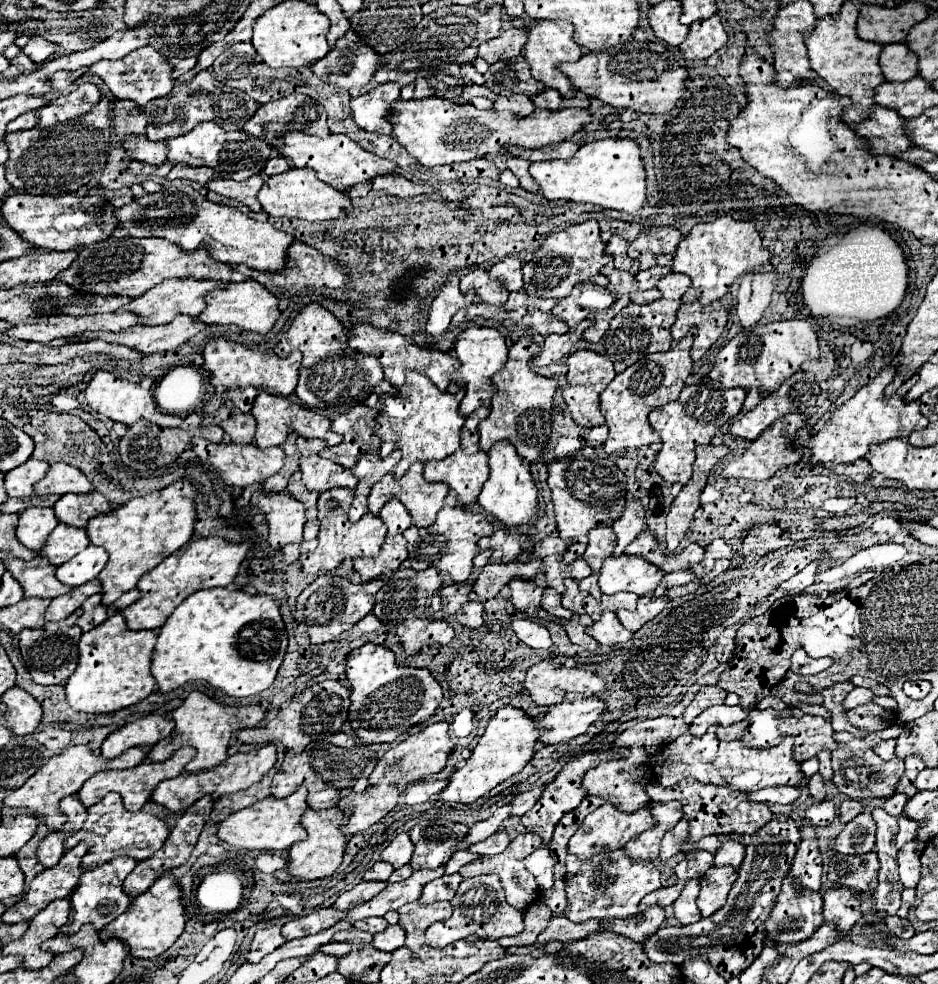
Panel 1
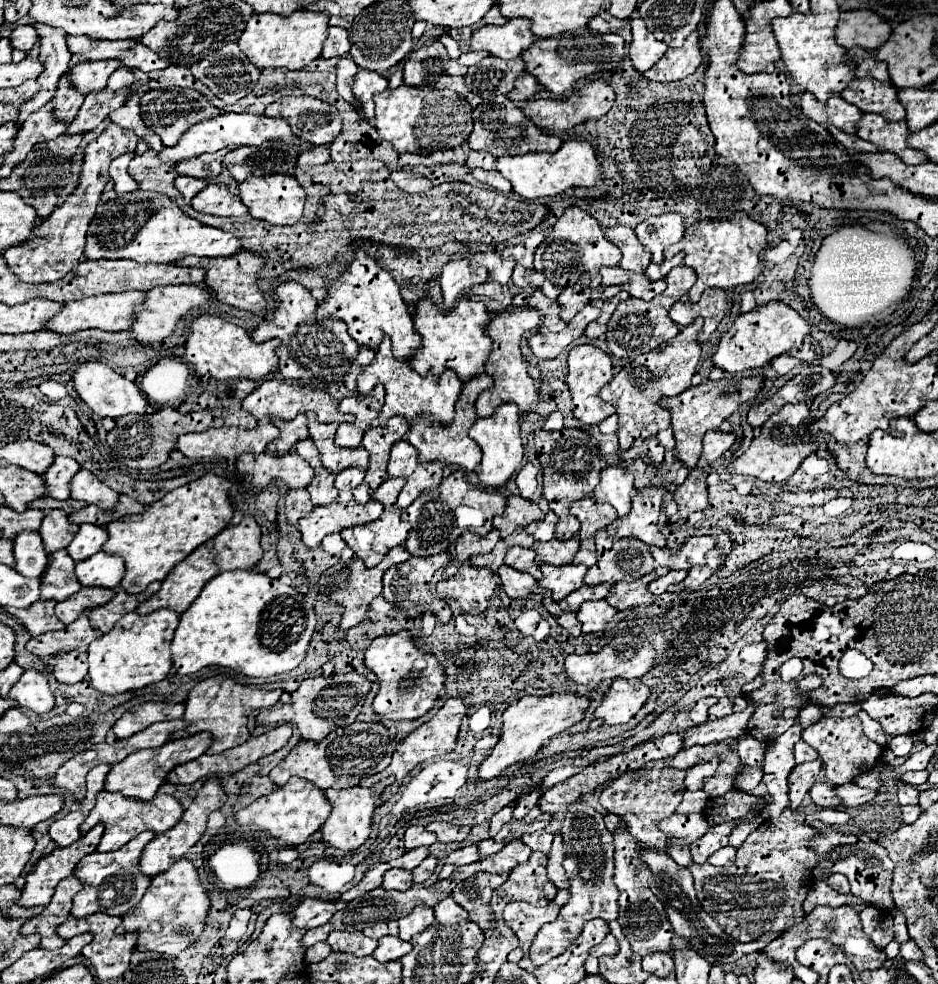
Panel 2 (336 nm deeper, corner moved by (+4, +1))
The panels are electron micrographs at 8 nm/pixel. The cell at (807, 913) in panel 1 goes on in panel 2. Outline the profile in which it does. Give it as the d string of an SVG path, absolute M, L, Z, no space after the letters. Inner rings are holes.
M785 807L777 819L765 819L743 841L743 845L737 849L737 859L731 867L715 867L711 863L703 863L703 865L693 863L689 867L689 871L693 873L695 889L697 889L703 909L707 909L707 913L723 927L723 931L727 935L731 935L733 939L739 939L741 943L757 941L765 933L781 935L781 933L789 931L795 923L801 923L805 919L805 911L801 905L805 901L809 887L813 885L811 871L817 865L815 851L811 847L807 847L805 843L809 843L815 835L817 835L817 829L805 823L803 813L797 813L797 811L791 811L789 807Z

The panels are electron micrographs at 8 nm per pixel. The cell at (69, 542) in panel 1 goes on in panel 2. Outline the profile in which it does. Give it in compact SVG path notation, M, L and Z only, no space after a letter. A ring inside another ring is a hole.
M81 525L75 539L67 547L67 553L73 557L73 561L83 561L95 553L101 551L101 545L107 541L105 527L95 525Z

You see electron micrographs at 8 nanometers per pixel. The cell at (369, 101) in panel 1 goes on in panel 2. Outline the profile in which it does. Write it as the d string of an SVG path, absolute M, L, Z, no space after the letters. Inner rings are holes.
M361 69L355 75L355 83L353 83L353 95L361 105L361 113L365 119L373 117L373 95L385 91L389 85L389 81L385 77L381 77L375 71L367 71Z

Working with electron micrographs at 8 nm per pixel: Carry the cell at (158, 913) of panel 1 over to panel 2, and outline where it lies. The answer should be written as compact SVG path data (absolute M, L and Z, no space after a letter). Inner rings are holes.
M179 859L165 873L151 879L151 885L143 899L123 915L123 923L115 929L117 933L135 931L139 951L157 951L165 955L179 955L185 947L195 943L203 931L205 917L209 911L209 895L201 887L197 869L191 861Z

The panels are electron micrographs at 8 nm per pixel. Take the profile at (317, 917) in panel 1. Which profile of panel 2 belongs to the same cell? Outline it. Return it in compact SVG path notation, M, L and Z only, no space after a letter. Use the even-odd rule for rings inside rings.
M379 863L379 865L375 865L373 869L369 869L355 887L351 887L347 893L341 895L341 901L353 901L355 897L365 895L365 893L371 891L371 889L377 889L377 887L381 885L381 877L383 877L383 873L385 873L387 869L389 869L389 865L385 865L385 863Z

